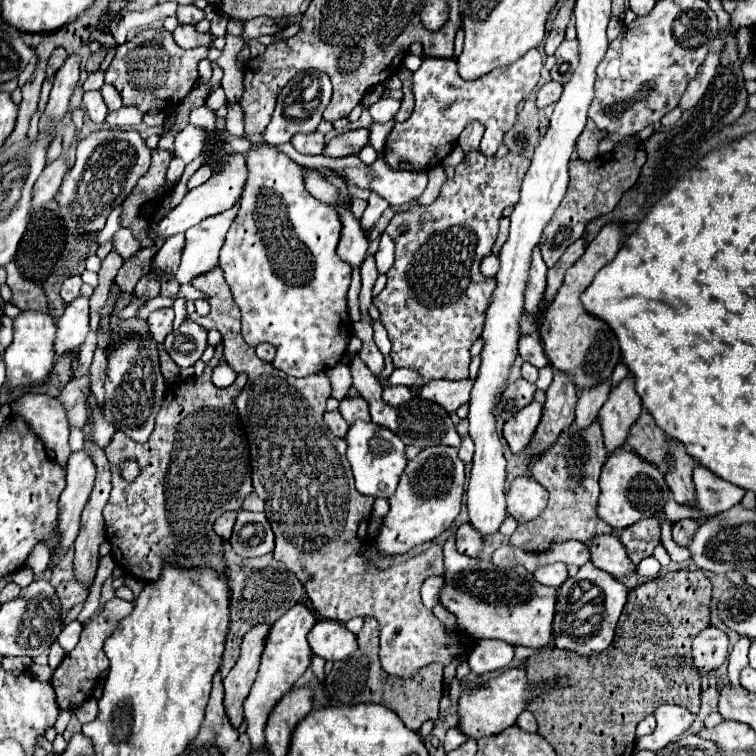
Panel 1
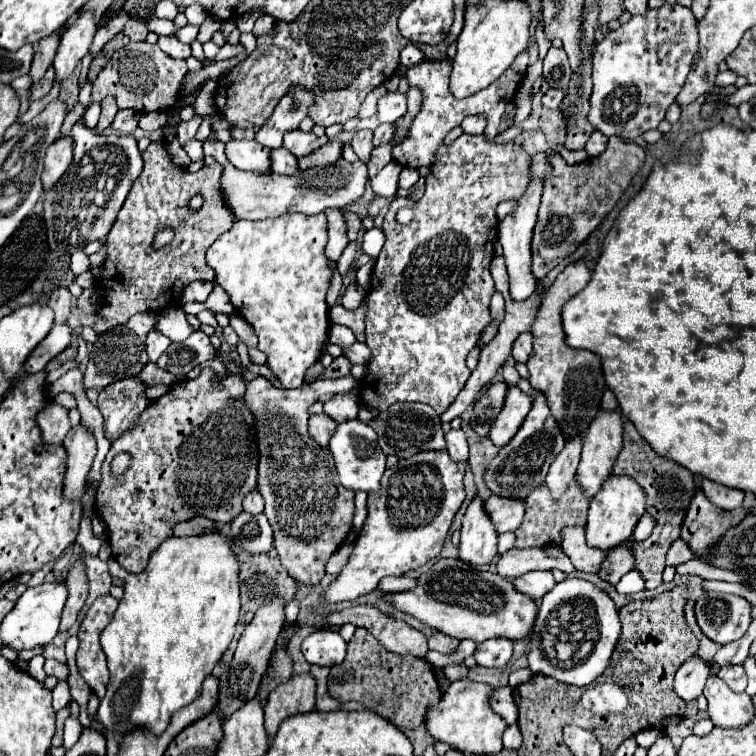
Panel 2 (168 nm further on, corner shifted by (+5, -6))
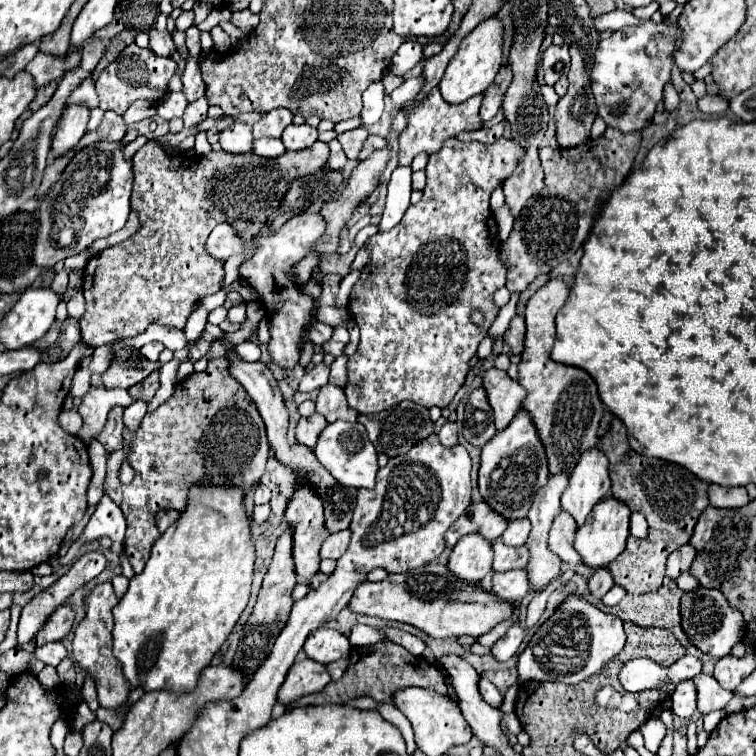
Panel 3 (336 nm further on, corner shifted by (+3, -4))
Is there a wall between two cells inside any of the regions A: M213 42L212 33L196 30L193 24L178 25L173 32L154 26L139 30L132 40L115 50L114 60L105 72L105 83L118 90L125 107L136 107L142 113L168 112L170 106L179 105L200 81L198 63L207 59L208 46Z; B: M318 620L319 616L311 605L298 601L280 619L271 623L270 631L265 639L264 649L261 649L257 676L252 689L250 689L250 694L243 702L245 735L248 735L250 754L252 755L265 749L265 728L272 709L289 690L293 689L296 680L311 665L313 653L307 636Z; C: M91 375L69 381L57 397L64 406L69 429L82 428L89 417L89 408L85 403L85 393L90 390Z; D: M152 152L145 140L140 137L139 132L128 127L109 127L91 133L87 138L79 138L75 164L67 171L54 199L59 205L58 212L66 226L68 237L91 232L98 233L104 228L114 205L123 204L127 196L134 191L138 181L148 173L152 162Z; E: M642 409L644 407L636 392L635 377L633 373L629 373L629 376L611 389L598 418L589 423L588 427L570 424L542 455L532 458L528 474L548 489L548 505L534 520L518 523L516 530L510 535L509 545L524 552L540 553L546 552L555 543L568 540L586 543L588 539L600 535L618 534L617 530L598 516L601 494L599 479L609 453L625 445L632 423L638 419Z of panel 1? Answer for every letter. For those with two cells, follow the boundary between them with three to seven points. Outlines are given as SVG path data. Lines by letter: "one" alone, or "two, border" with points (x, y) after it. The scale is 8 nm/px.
A: two, border (172, 32), (173, 39), (182, 47), (207, 46)
B: one
C: one
D: one
E: two, border (598, 418), (603, 436), (608, 453)

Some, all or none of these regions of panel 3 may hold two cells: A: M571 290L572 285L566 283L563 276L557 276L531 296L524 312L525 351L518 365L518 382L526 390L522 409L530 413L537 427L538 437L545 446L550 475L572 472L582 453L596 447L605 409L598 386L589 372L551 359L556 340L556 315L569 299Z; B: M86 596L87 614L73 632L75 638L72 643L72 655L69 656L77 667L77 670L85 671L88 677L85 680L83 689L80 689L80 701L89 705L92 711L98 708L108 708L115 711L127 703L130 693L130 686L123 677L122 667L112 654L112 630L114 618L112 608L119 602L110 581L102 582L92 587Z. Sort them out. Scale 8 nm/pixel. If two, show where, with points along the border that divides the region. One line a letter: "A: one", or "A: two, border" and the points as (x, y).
A: one
B: two, border (88, 677), (94, 683), (97, 702), (100, 707)

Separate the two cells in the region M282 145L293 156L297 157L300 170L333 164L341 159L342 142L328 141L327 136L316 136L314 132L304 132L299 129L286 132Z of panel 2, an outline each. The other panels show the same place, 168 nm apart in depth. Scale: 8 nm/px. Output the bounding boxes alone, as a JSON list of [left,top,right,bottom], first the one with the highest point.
[[282,129,327,157],[297,140,342,170]]

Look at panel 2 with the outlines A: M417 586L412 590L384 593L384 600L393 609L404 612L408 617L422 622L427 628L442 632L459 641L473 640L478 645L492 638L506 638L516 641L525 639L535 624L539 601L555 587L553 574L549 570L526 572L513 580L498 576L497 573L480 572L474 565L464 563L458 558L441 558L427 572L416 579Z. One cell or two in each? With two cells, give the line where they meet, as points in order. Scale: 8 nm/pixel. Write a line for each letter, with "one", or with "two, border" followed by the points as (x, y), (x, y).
A: two, border (512, 580), (511, 585), (517, 591), (528, 595), (538, 602)

